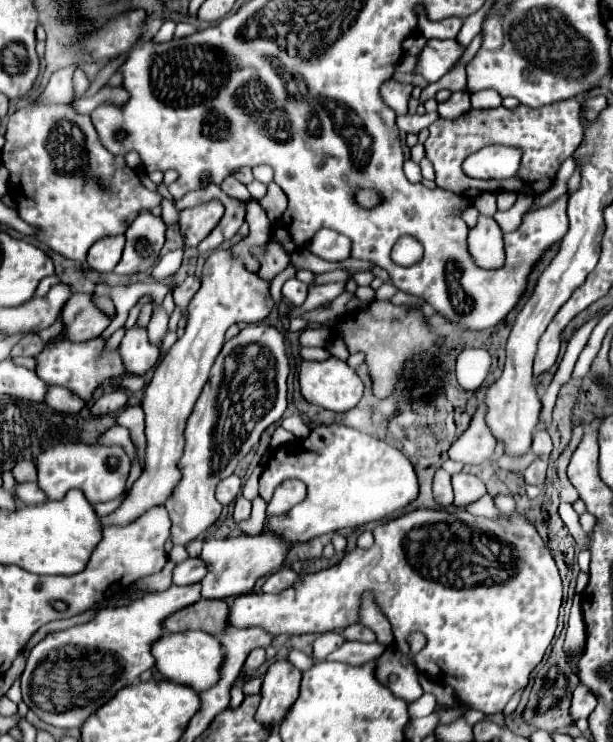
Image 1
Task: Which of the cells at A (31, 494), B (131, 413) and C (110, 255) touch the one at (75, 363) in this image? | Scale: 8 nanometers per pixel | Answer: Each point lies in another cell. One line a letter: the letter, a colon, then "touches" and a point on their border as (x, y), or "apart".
A: apart
B: apart
C: apart

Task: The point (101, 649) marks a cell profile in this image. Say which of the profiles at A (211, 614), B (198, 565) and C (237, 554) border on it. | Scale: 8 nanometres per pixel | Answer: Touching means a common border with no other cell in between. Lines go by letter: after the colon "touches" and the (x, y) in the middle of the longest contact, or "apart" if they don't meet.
A: touches (177, 610)
B: touches (186, 584)
C: touches (200, 589)

